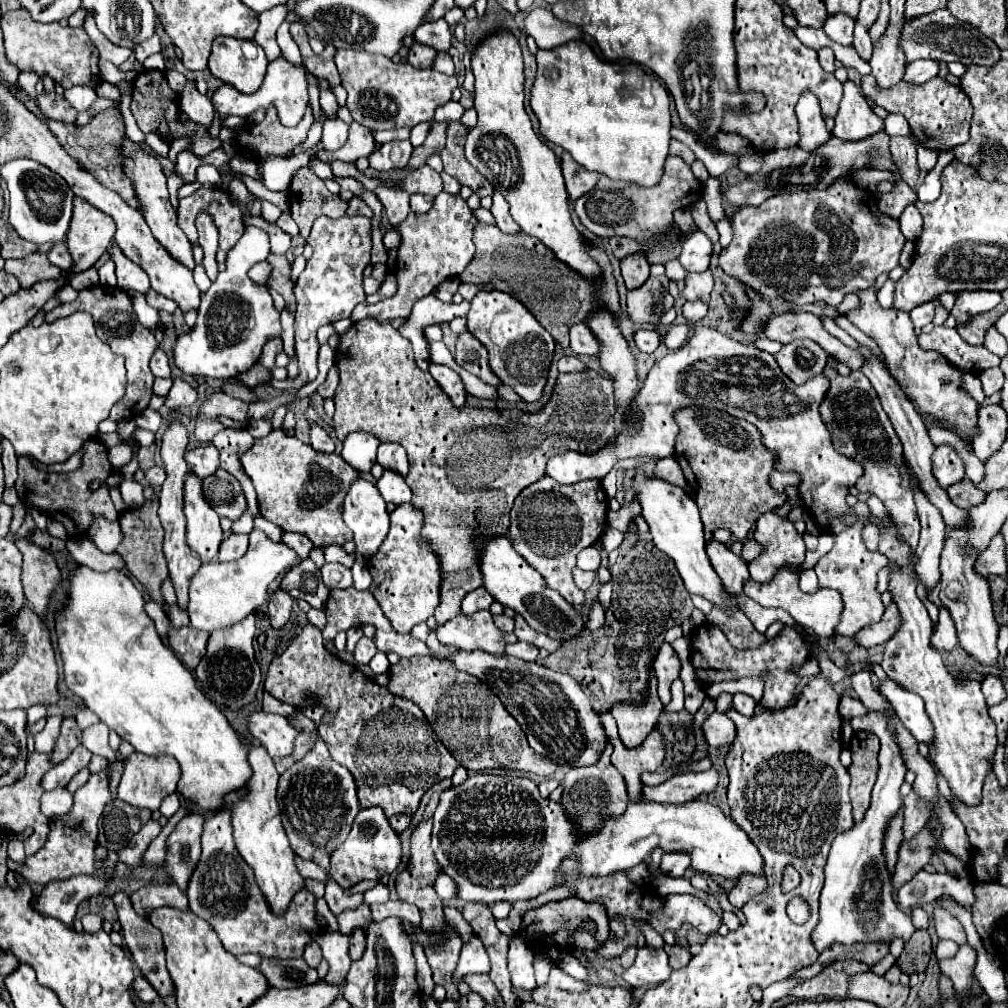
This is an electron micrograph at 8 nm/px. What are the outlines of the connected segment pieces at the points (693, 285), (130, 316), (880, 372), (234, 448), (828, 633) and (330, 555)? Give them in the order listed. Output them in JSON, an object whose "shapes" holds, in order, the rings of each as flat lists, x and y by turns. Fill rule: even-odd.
{"shapes":[[[705,271,703,275,689,275,685,279,685,289,681,291,681,295,687,299,687,301,709,301,709,293,713,289,713,277,711,277,711,271]],[[91,287,91,289,79,291,79,297,75,301,63,303,63,305,55,307,53,311,49,311,45,315,45,323,53,323,53,321,67,317,67,315,73,315,77,311,91,313,93,319,95,319,97,337,101,341,105,341,115,355,123,355,125,361,127,361,127,393,123,395,123,399,119,399,113,405,109,417,115,419,115,421,137,417,143,409,149,407,149,399,153,395,153,389,151,389,153,387,153,375,151,375,151,369,149,369,149,359,157,349,157,341,155,341,153,333,149,329,141,327,141,323,137,321,137,315,133,311,133,305,131,305,131,299,129,299,127,293,123,293,119,289,107,291,103,287]],[[859,345,857,351,865,357,865,363,861,365,861,373,871,381,871,385,875,387,879,399,883,401,883,409,887,411,887,415,889,415,889,419,891,419,891,423,893,423,893,427,895,427,895,431,897,431,897,435,899,435,899,439,901,439,901,443,903,443,903,447,905,447,905,459,907,459,909,467,913,469,913,475,915,475,915,479,917,479,919,489,921,489,923,495,929,499,929,503,933,503,933,505,941,511,947,529,971,527,971,517,967,515,967,511,965,511,965,509,959,509,957,505,953,505,953,501,949,499,947,491,943,491,943,489,935,483,935,477,931,475,931,455,933,455,933,451,935,451,935,445,931,443,931,439,929,439,929,435,927,435,927,429,925,429,921,417,913,411,913,407,911,407,909,401,905,399,903,391,899,391,899,385,895,383,895,379,891,379,891,375,887,373,887,367,885,367,883,359,881,359,879,355,875,355,875,353,873,353,869,347,865,347,865,345]],[[227,429,223,433,217,435,217,439,213,441,213,445,217,447,219,451,219,461,221,461,221,469,229,471,243,487,245,491,245,497,247,497,247,503,249,503,249,511,253,515,259,515,259,507,257,507,257,495,255,495,255,489,251,485,251,479,249,475,243,471,243,465,241,465,241,455,247,453,251,447,253,447,255,439,249,435,249,431,233,431,233,429]],[[779,571,771,583,755,583,747,581,743,587,743,593,757,601,761,607,767,609,783,609,787,611,799,625,803,625,807,631,815,633,817,637,831,639,835,635,835,627,839,625,841,613,843,613,843,601,839,591,833,589,819,589,817,593,809,595,799,589,799,571]],[[331,545,331,547,325,547,323,553,326,562,340,562,348,568,351,568,355,562,355,557,353,555,347,555,343,551,343,547,333,547]]]}

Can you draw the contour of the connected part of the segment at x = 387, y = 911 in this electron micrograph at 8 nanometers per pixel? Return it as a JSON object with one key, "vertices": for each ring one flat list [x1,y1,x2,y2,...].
{"vertices":[[387,901,387,903,373,903,371,905,371,913,373,913,373,919,375,921,381,921,381,919,387,919,387,917,399,917,401,921,407,921,411,923,413,927,419,927,421,925,421,913,415,905,407,903,407,901]]}

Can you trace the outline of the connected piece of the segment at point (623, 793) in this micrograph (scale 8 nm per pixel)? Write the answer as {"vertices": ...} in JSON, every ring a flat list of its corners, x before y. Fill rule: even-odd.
{"vertices":[[607,741,605,749,601,753,601,759,595,765,583,767,583,769,571,769,561,781,563,795,561,795,559,803,563,805,569,819,575,819,573,823,585,831,585,835,603,829,605,819,615,819,617,815,621,817,623,811,627,809,629,797,627,797,627,789,625,789,625,779,611,763,611,753,613,753,613,745,611,745,611,741]]}

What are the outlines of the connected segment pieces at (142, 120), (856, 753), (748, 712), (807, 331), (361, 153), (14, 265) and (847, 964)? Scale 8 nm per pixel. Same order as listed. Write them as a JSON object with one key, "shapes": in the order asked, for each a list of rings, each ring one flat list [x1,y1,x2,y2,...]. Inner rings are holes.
{"shapes":[[[143,71,143,73,137,75,137,79,133,83,131,111,133,111,133,117,135,117,141,131,159,133,167,141,173,141,173,139,183,137,183,135,193,135,191,151,195,151,195,123,193,121,187,123,187,125,179,123,179,95,167,85,165,73,161,73,161,71]],[[867,731,853,733,849,749,853,757,853,763,849,765,849,773,851,773,849,795,853,805,853,819,861,821,869,807,869,795,879,771,879,761,877,761,879,737]],[[735,693,733,695,733,707,735,707,735,711,741,713,741,715,745,715,745,717,753,717,755,705,757,705,757,701,753,697,745,695,745,693]],[[781,313,767,321,765,335,779,343,791,343,795,339,811,339,823,347,831,357,845,363,849,369,859,369,859,355,855,349,843,345,837,337,825,331,821,319,813,313]],[[351,123,349,127,349,139,347,143,337,149,337,151,319,151,313,157,323,161,323,163,333,163,333,161,343,161,343,163,355,163,359,157,369,157,375,149,375,141,371,131,365,127,359,127,359,123]],[[31,253,23,259,9,259,5,261,5,271,15,275,23,289,33,287,37,281,57,279,61,275,61,269,51,265,45,253]],[[835,961,823,969,823,973,815,975,815,979,807,979,799,985,793,995,799,999,845,999,847,997,847,977,857,971,867,971,863,963,857,961]]]}

